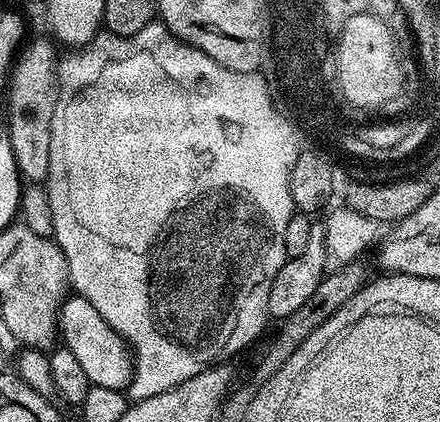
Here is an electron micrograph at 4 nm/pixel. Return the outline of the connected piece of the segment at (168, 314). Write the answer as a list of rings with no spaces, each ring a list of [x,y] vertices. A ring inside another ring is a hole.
[[[161,21],[150,23],[144,29],[140,29],[140,33],[125,37],[115,37],[109,33],[99,33],[77,53],[70,54],[74,55],[68,56],[67,59],[65,56],[58,64],[58,100],[56,101],[55,114],[51,121],[51,143],[48,145],[48,169],[50,173],[44,180],[48,201],[52,205],[52,221],[54,222],[52,238],[66,258],[69,286],[73,290],[75,287],[78,290],[75,292],[81,298],[87,299],[96,309],[96,313],[100,313],[100,317],[104,317],[104,321],[108,321],[108,325],[112,325],[112,329],[116,329],[116,333],[126,340],[132,352],[134,378],[131,379],[128,388],[129,398],[137,401],[139,399],[147,399],[148,397],[156,397],[156,393],[164,393],[168,389],[188,381],[188,377],[196,377],[196,373],[200,373],[206,367],[212,367],[215,363],[225,360],[227,358],[225,355],[234,355],[237,351],[244,350],[265,329],[266,323],[268,324],[266,313],[268,309],[268,293],[272,289],[272,281],[276,277],[276,273],[280,273],[280,269],[286,264],[288,258],[284,249],[284,229],[288,229],[288,221],[296,214],[294,198],[290,192],[290,174],[300,154],[295,148],[296,141],[292,138],[296,131],[290,128],[287,123],[282,123],[282,119],[278,119],[278,115],[274,115],[274,111],[270,111],[270,99],[266,99],[266,90],[262,87],[259,79],[232,77],[222,67],[214,67],[214,63],[210,59],[202,59],[202,55],[198,55],[198,51],[190,51],[190,47],[178,47],[178,43],[174,43],[172,33],[166,28],[165,23]],[[250,139],[268,139],[269,143],[262,145],[254,144]]]

